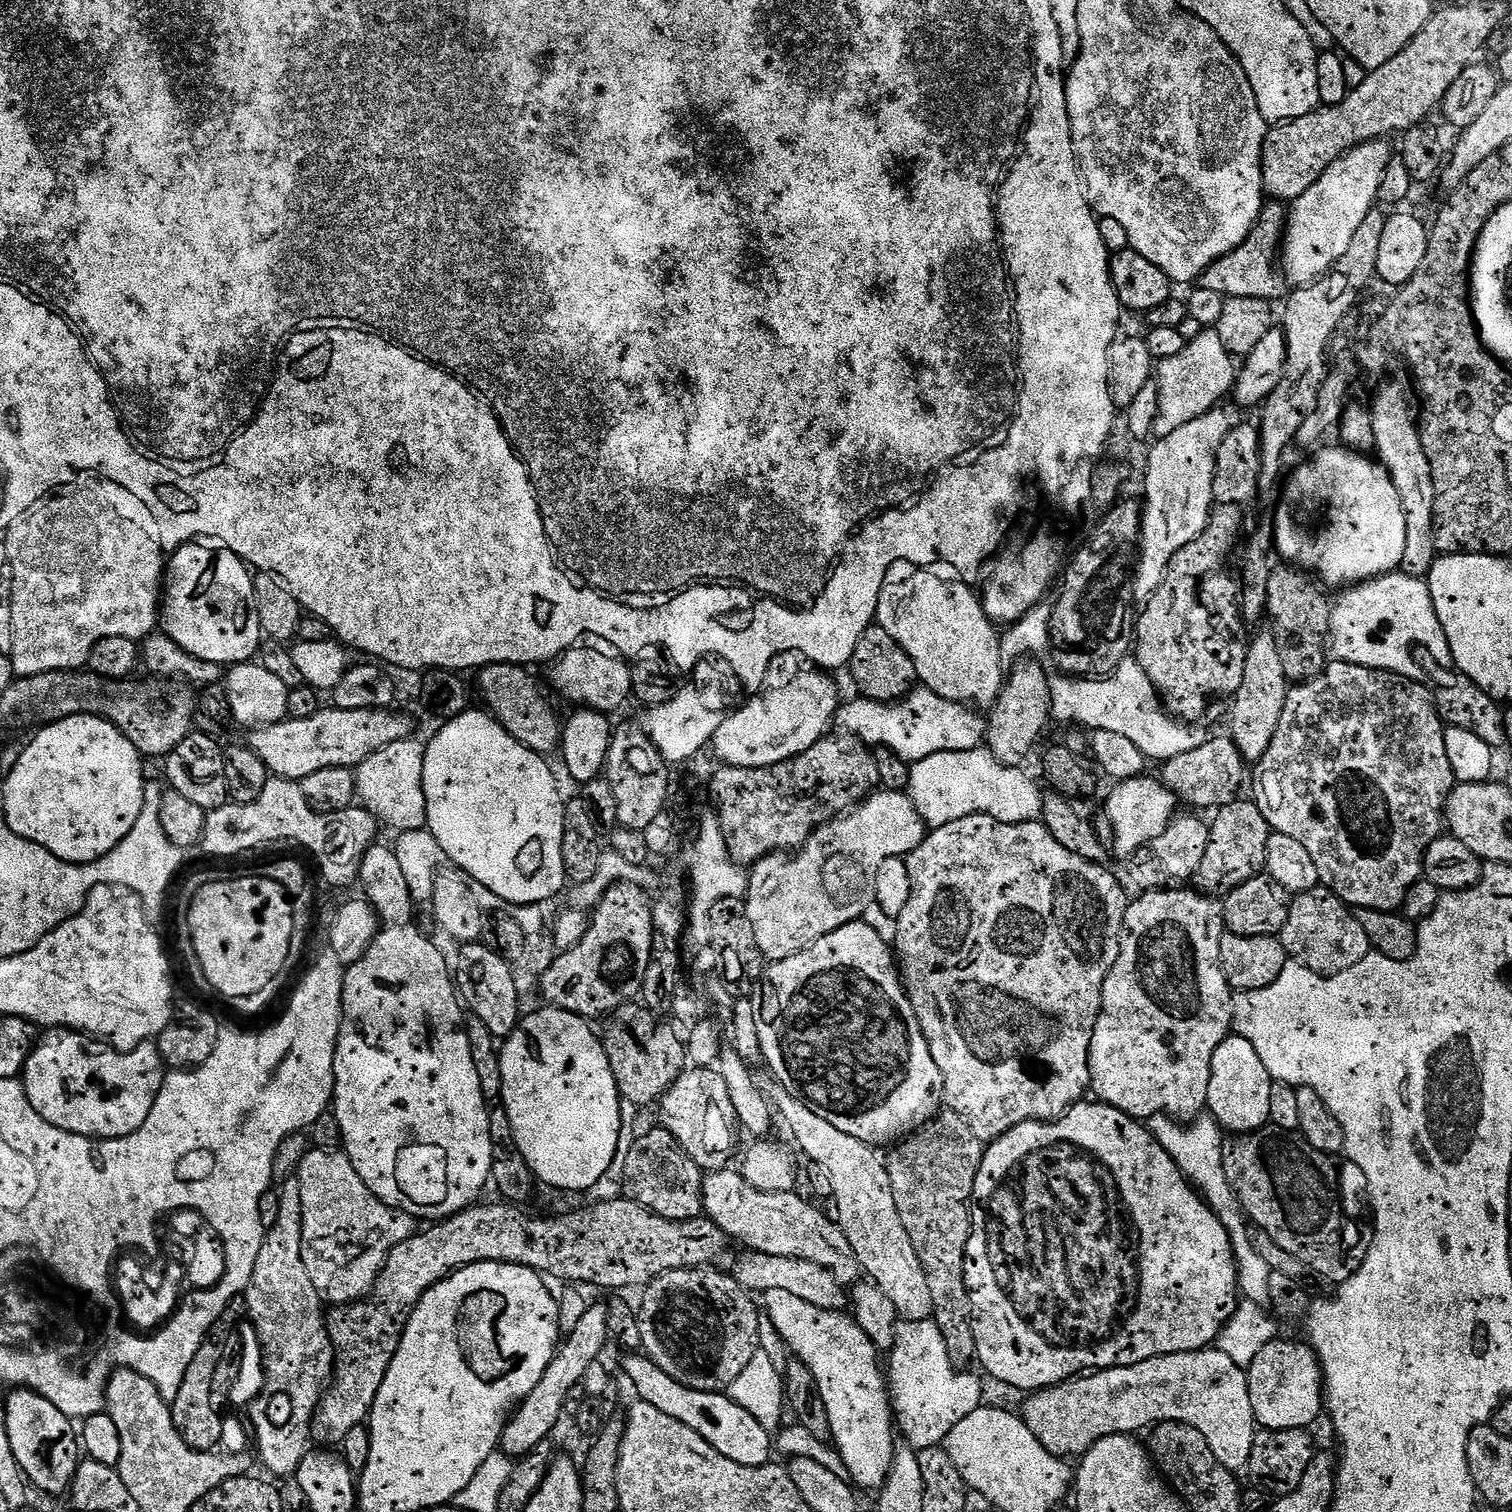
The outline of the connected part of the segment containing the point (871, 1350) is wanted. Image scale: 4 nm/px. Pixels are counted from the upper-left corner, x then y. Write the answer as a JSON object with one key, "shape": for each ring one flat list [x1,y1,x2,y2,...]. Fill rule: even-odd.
{"shape":[[770,1290,763,1293,762,1308,767,1319,768,1316,772,1319,772,1324,776,1327,773,1329,782,1340,787,1341,789,1349,814,1374,822,1398,826,1402,832,1427,831,1439,842,1462,845,1463,851,1481,858,1488,883,1488,892,1469,892,1460,896,1457,898,1441,892,1437,892,1400,888,1397,888,1384,884,1381,883,1370,876,1365,878,1350,866,1334,866,1330,862,1330,862,1326,858,1326,851,1315,840,1310,831,1312,818,1306,810,1306,810,1302,802,1302,802,1298,794,1298,794,1294,786,1290]]}

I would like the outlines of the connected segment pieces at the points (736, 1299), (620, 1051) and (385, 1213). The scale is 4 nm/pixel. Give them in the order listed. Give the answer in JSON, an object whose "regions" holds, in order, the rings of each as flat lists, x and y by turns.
{"regions":[[[705,1266,702,1268,683,1268,682,1270,674,1270,662,1274,657,1280,652,1281,643,1289,644,1297,638,1304,638,1317,640,1321,641,1342,643,1344,643,1355,649,1356,653,1362,662,1370,666,1370,666,1374,670,1374,670,1378,674,1378,678,1382,682,1382,682,1386,690,1386,694,1390,702,1390,703,1392,723,1392,727,1393,730,1385,736,1383,738,1374,742,1374,742,1370,746,1370,746,1366,750,1366,750,1362,756,1356,760,1349,760,1337,762,1329,760,1329,760,1316,762,1320,762,1312,751,1295,745,1292,744,1287,736,1281,735,1275,719,1272,719,1267]],[[633,1002,615,1010,604,1033,604,1049,621,1099,637,1108,655,1105,685,1071,688,1055,685,1041,644,1005]],[[312,1148,302,1158,298,1179,300,1181,300,1193,302,1194,302,1262,306,1262,306,1274,310,1274,310,1282,314,1282,314,1290,318,1290,321,1301,332,1306,354,1304,358,1300,363,1300,372,1291,372,1287,376,1285,378,1274,383,1270,384,1263,388,1261,388,1255,394,1250,394,1246,406,1242,417,1231,417,1221,410,1214,397,1212,395,1208,390,1207,383,1200,379,1200,368,1189,366,1182,362,1182,362,1178,358,1178,358,1170,354,1170,350,1158,344,1155,343,1151]]]}

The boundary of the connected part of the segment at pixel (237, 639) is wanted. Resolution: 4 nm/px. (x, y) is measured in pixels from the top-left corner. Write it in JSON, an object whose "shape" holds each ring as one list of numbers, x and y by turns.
{"shape":[[193,542,176,549,162,581,164,635,206,662,221,666,249,663,262,643,253,577,249,565,226,547]]}

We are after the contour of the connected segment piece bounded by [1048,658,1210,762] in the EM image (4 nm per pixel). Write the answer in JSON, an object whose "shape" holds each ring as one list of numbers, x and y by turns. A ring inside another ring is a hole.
{"shape":[[1135,658,1122,661,1103,678,1073,678,1067,674,1056,674,1049,679,1048,685,1055,723,1083,726,1092,732,1110,730,1122,734,1134,742,1149,761,1163,762,1178,754,1186,754,1186,750,1194,750,1210,739,1209,733,1203,732,1200,726,1176,719,1165,708,1160,693]]}

